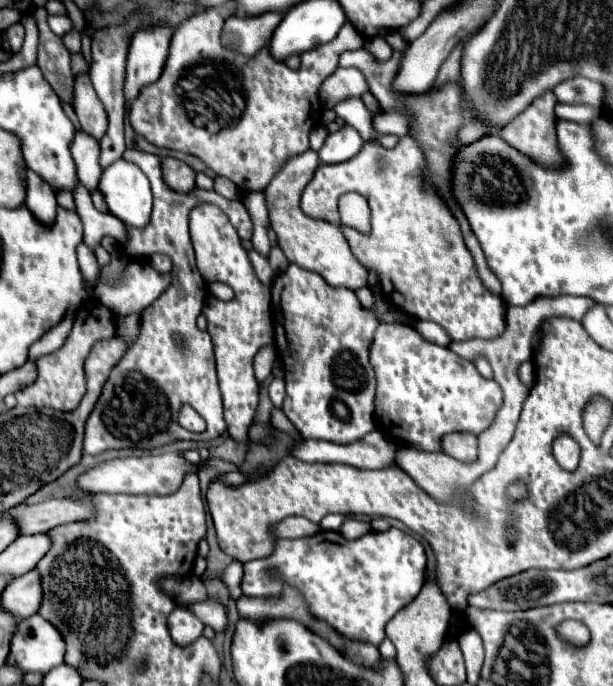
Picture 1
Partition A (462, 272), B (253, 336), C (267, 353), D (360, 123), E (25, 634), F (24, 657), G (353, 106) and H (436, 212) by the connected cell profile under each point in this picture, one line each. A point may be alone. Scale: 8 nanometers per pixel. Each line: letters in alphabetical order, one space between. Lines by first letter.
A H
B
C
D G
E F

